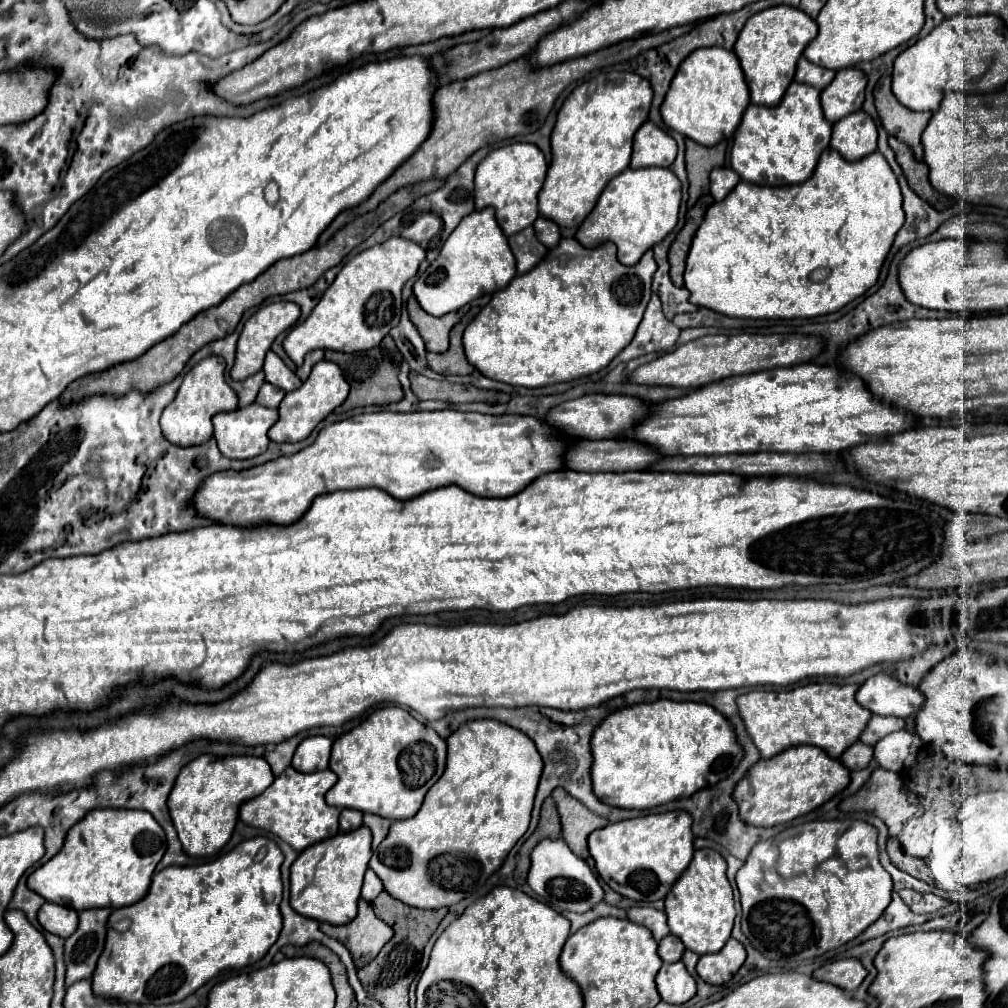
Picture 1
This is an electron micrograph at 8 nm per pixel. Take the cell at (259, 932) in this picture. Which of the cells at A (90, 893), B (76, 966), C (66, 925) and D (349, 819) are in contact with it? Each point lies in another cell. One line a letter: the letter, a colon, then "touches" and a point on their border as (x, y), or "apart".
A: touches (138, 900)
B: touches (103, 944)
C: apart
D: apart

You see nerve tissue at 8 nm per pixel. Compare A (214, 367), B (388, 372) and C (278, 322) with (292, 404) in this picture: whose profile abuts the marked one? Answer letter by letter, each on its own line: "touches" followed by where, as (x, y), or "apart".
A: apart
B: touches (343, 376)
C: apart

